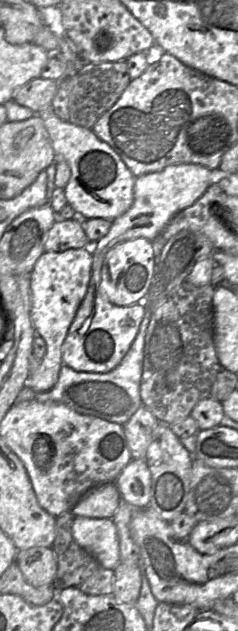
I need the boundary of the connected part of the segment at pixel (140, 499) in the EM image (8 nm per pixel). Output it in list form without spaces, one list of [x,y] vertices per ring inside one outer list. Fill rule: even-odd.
[[[132,459],[115,481],[122,499],[134,509],[149,506],[151,499],[151,473],[145,460]]]

